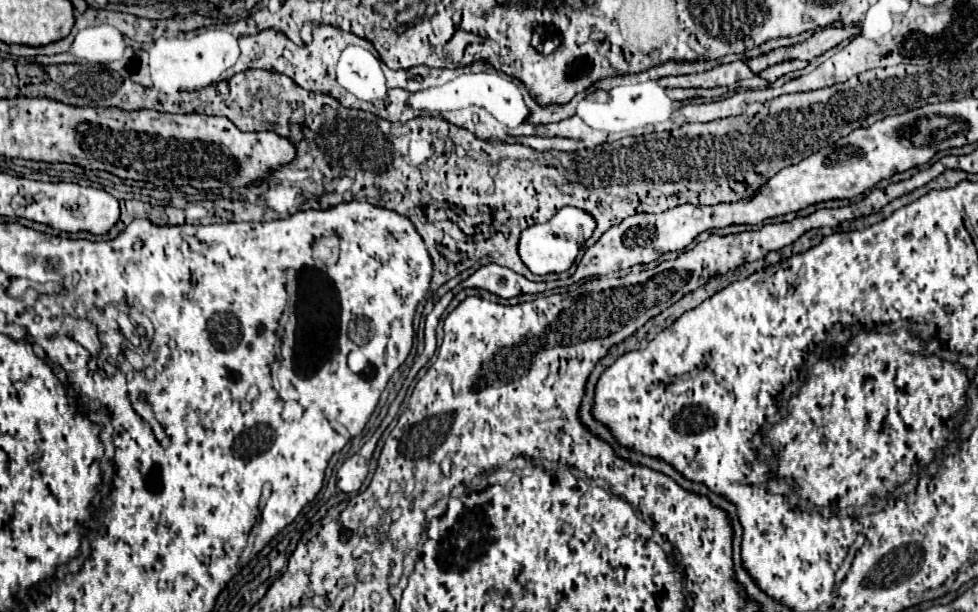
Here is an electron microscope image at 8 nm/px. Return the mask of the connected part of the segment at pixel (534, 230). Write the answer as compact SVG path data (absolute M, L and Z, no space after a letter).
M564 206L548 222L526 228L520 236L518 252L520 252L522 262L528 266L532 274L544 276L550 272L564 272L574 264L578 250L592 236L594 230L596 230L596 220L592 218L592 214L574 206Z

